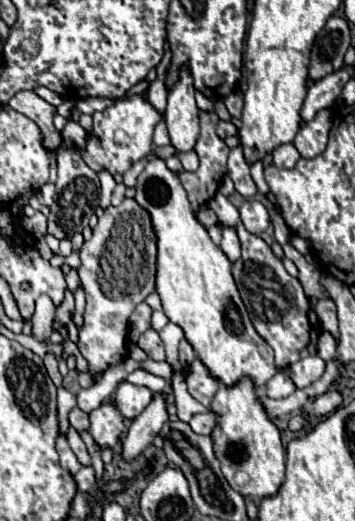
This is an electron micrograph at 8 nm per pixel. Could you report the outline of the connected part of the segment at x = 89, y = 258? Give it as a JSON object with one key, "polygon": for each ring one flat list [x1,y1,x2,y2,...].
{"polygon":[[123,200,121,206,109,206,103,214,103,218,99,218,97,228,93,230,93,236,89,242,83,244,81,248,81,284,87,296,87,306,83,312,83,326,79,328,79,350,83,354,83,358,89,364,89,372,91,374,101,374,107,368,119,364,125,356,127,356,127,328,129,328,129,316,135,310,135,306,139,302,143,302,153,290,155,290,155,238,153,238,153,228,149,222,149,214,145,214,145,210,141,210,141,206,137,206,137,202,133,200]]}

